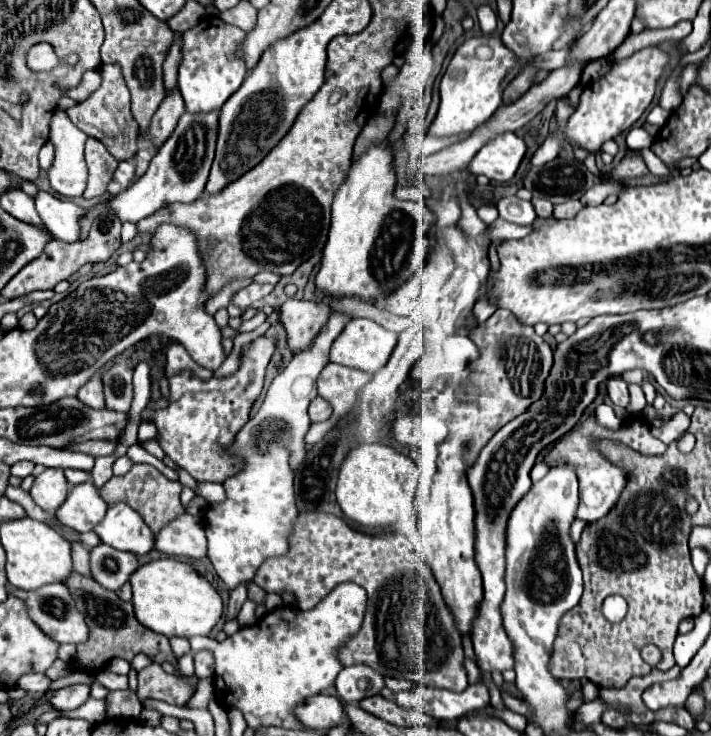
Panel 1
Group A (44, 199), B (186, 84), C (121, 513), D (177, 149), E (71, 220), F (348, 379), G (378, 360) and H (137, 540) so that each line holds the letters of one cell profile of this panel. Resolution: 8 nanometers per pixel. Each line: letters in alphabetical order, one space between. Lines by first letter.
A E
B
C H
D
F
G

